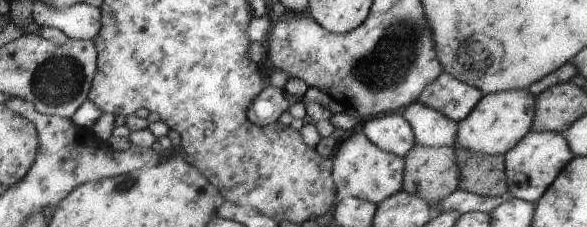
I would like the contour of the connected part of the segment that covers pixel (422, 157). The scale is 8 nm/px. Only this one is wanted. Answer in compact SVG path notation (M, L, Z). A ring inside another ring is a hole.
M417 144L406 157L406 170L403 191L419 196L425 201L441 201L453 195L461 185L460 166L457 164L456 148L427 147Z

